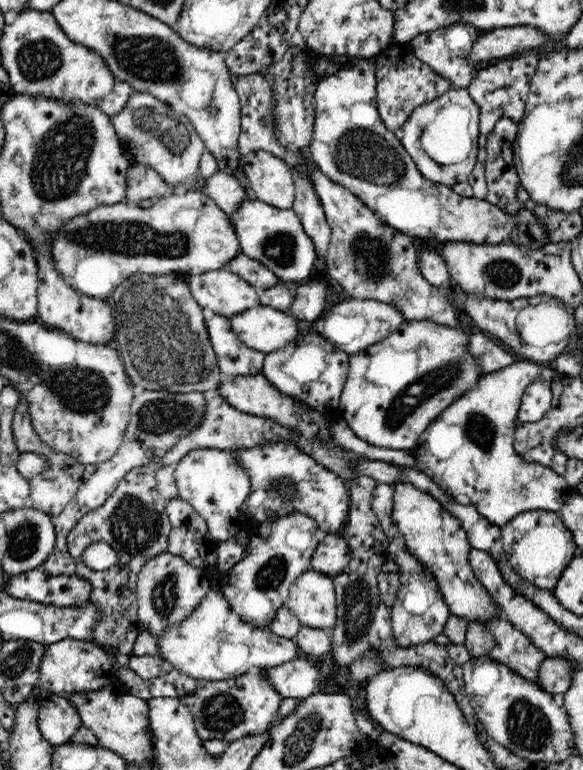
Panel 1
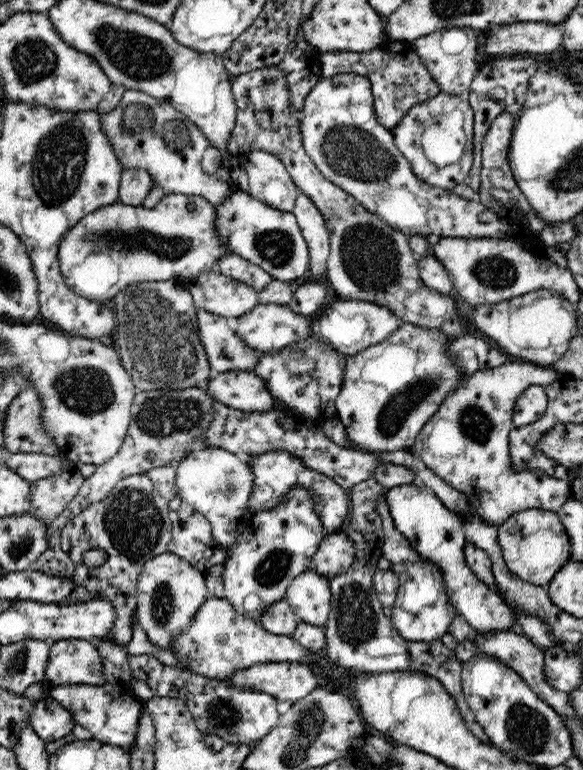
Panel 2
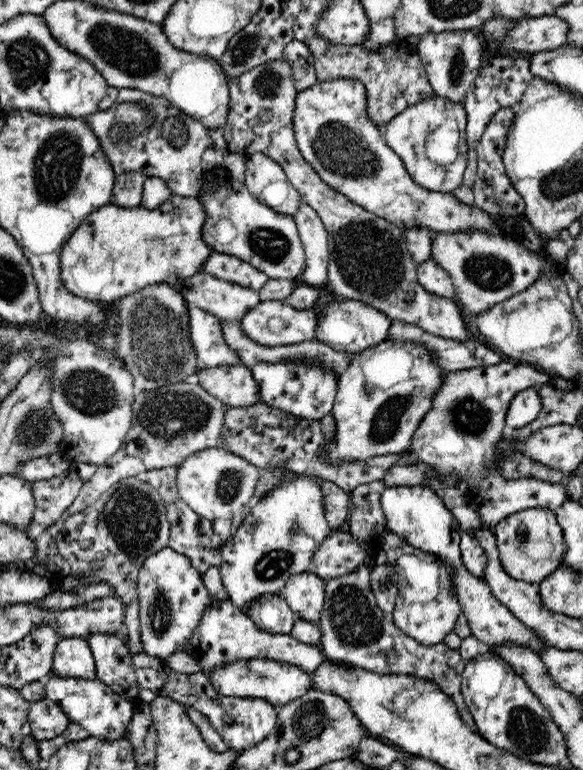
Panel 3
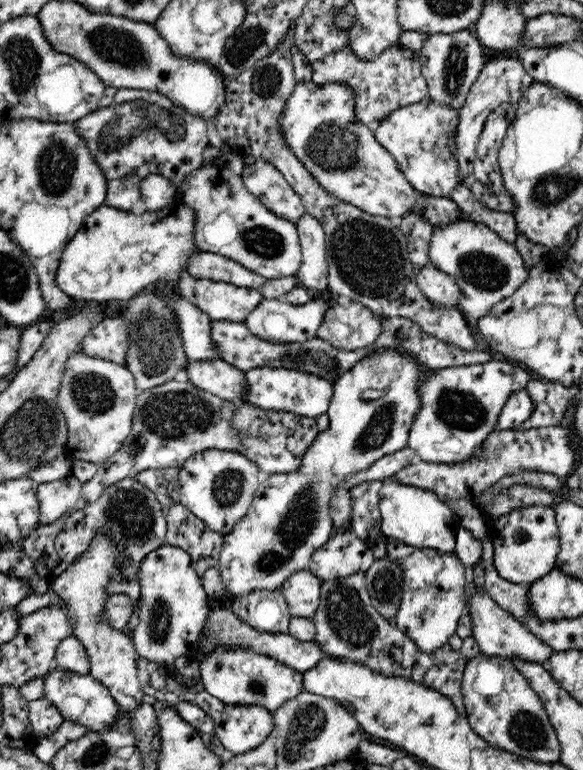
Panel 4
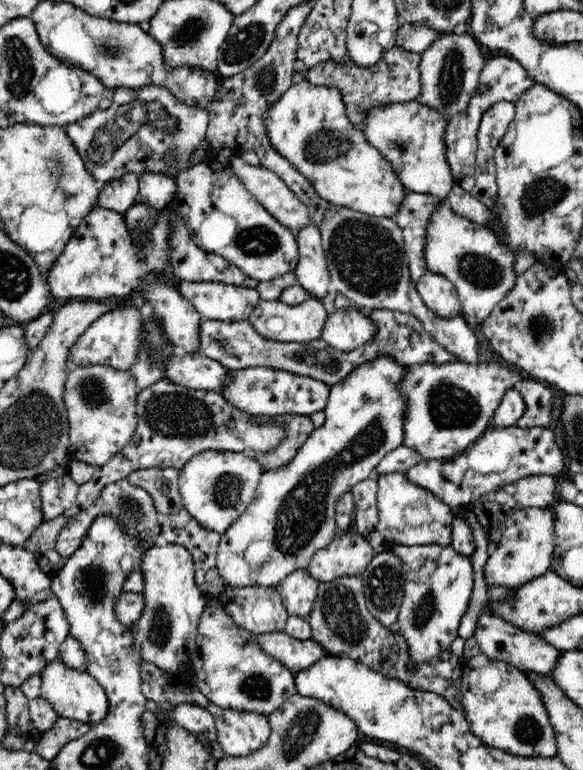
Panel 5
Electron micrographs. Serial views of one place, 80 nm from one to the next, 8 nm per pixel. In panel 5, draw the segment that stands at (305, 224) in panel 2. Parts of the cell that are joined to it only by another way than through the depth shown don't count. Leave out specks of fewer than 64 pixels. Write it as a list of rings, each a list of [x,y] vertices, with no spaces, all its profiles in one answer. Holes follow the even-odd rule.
[[[308,224],[298,232],[298,262],[293,272],[297,284],[315,299],[321,299],[332,291],[331,276],[327,267],[319,229]]]

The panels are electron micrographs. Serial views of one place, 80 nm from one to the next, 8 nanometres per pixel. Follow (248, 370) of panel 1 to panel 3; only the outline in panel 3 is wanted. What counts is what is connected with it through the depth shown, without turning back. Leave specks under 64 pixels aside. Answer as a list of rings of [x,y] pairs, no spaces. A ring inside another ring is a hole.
[[[187,301],[186,315],[190,323],[190,343],[196,353],[196,365],[199,368],[224,364],[240,365],[240,359],[222,337],[220,320],[216,316]]]

